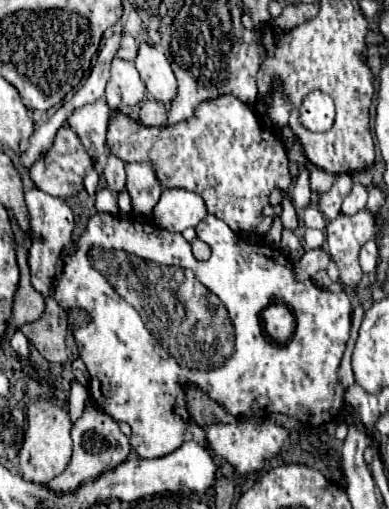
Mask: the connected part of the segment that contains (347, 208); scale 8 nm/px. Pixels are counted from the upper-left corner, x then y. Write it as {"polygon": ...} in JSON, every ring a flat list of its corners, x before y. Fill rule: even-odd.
{"polygon":[[356,183,356,185,352,187,352,191,350,191,350,195,348,195,348,197,344,199,344,203,342,203,342,213,344,213,344,215,354,215,354,213,362,211,362,209,366,207,366,197,368,197,366,187,360,185,360,183]]}

